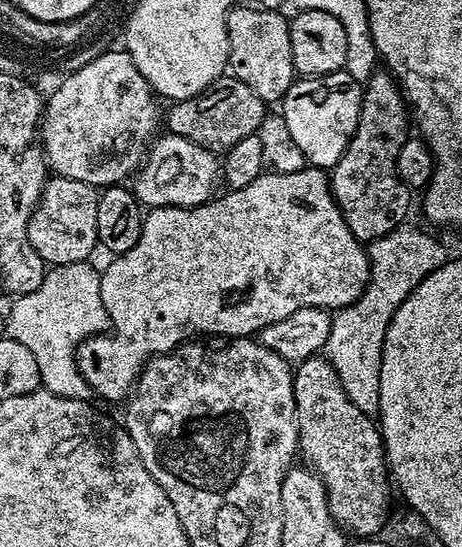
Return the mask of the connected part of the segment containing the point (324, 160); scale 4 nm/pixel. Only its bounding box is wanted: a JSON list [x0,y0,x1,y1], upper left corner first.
[279,69,362,169]

